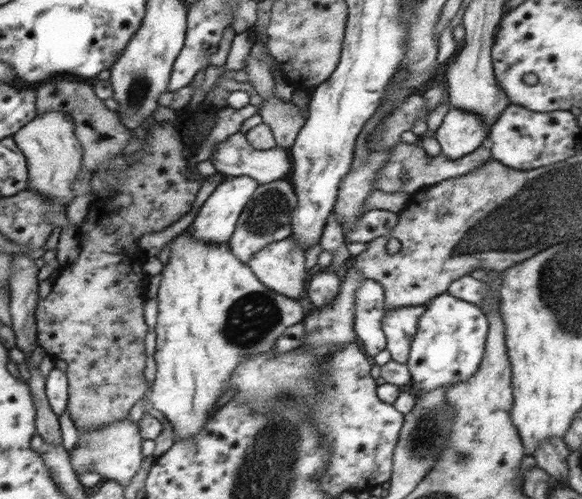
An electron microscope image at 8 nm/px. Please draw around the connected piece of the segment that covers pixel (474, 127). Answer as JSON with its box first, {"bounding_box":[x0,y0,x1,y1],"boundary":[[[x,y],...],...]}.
{"bounding_box":[435,107,488,159],"boundary":[[[450,107],[435,135],[441,153],[447,159],[459,159],[481,145],[487,145],[488,133],[483,119],[475,113]]]}

